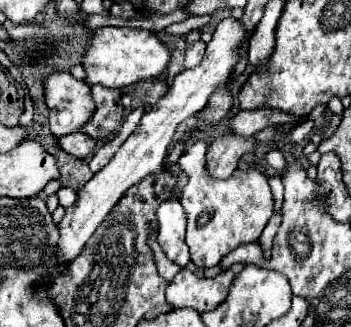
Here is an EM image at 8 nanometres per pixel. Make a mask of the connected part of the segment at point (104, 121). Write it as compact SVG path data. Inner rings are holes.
M95 84L91 88L91 96L95 102L95 112L85 122L81 132L89 134L95 140L105 140L105 138L115 134L115 130L123 118L121 90L109 90L101 84Z

